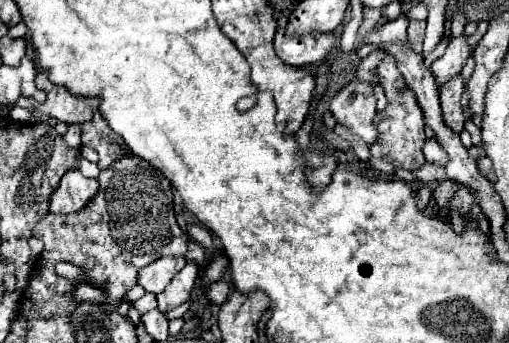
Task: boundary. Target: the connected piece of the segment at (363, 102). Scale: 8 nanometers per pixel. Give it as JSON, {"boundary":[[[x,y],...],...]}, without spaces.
{"boundary":[[[352,81],[342,87],[330,103],[330,111],[340,125],[350,129],[354,137],[360,137],[366,145],[372,145],[378,139],[378,129],[374,125],[376,115],[376,97],[370,83]]]}

